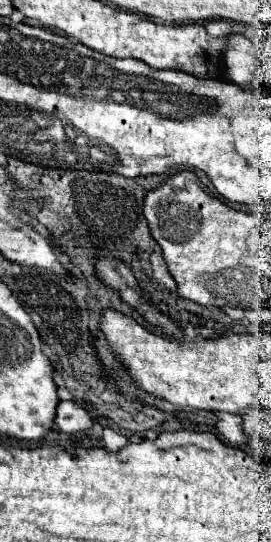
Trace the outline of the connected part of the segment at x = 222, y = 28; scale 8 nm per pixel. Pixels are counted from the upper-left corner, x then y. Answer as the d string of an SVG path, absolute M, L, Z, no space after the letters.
M217 18L216 20L208 21L204 26L207 32L214 37L232 34L232 22L223 19Z

